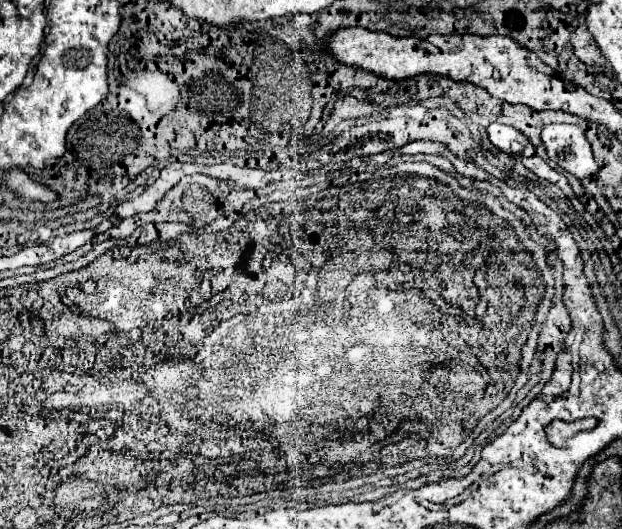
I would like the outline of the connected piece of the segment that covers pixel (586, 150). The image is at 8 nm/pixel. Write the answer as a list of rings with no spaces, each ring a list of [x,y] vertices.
[[[551,124],[541,132],[541,142],[547,150],[547,156],[563,170],[579,180],[595,180],[597,164],[593,160],[591,144],[587,144],[587,138],[579,126]]]

